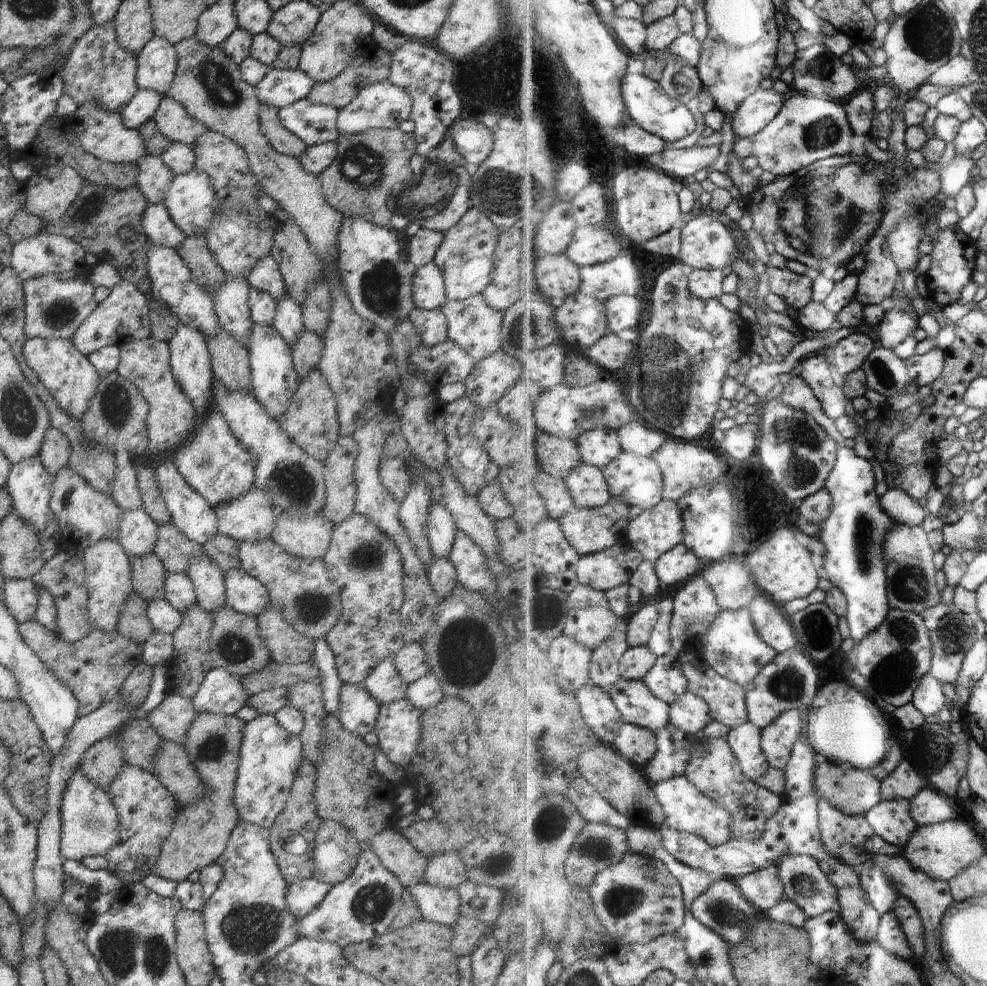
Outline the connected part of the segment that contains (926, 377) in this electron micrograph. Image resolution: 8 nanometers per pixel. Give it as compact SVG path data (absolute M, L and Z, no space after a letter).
M936 348L932 352L928 352L926 356L918 356L914 354L914 358L910 358L906 364L910 368L910 374L912 374L912 380L914 384L918 386L928 386L932 384L934 380L938 380L942 374L944 374L944 368L946 368L946 350L944 348Z

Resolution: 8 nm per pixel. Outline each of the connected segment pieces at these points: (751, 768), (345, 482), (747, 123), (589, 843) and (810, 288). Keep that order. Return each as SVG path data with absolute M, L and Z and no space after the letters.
M748 721L732 729L728 740L748 778L758 783L772 767L763 749L763 729Z
M339 436L332 447L332 452L323 462L326 502L321 513L333 526L342 524L355 513L354 464L357 456L356 440L352 436Z
M760 90L747 98L734 116L733 128L737 138L755 138L783 111L788 95Z
M589 822L588 826L580 833L576 839L576 846L572 850L572 856L568 858L566 870L568 870L568 878L574 886L590 886L594 884L596 876L606 868L610 868L612 864L620 862L622 858L626 858L628 850L630 850L630 837L627 831L620 828L614 828L610 824Z
M770 268L772 290L786 298L798 312L806 308L814 300L814 280L806 274L796 274L792 270L778 270Z

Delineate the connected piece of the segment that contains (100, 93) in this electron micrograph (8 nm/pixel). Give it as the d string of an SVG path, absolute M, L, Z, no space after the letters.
M106 22L100 26L92 25L92 28L76 41L66 58L59 68L60 78L63 93L70 96L74 102L95 98L108 112L120 114L139 89L136 82L136 54L128 52L118 44L113 22Z

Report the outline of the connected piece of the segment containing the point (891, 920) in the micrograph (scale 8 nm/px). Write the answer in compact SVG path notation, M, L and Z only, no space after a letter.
M895 910L884 916L884 920L880 924L880 940L878 942L884 944L884 948L888 949L888 952L896 952L898 956L904 956L906 960L914 958L914 948L910 946L908 936L906 936Z

